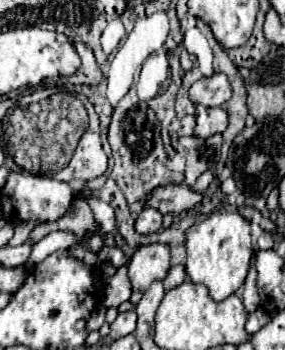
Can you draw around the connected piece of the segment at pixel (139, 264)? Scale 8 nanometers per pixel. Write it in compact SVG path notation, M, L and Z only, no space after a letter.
M151 244L135 250L129 262L129 278L135 292L145 292L151 282L163 280L169 270L169 246Z

